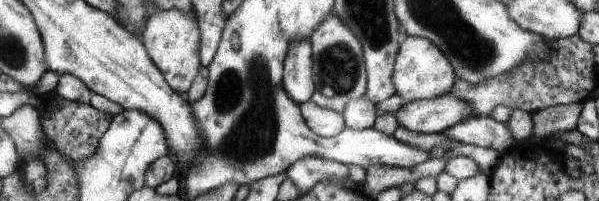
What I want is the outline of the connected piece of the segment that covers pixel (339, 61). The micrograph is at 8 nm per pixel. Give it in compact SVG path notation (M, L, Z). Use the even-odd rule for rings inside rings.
M327 16L323 24L309 36L311 42L311 78L313 78L313 94L311 102L335 110L343 114L349 102L361 98L367 90L367 66L365 66L365 56L363 56L363 46L357 40L357 36L347 28L337 16Z

